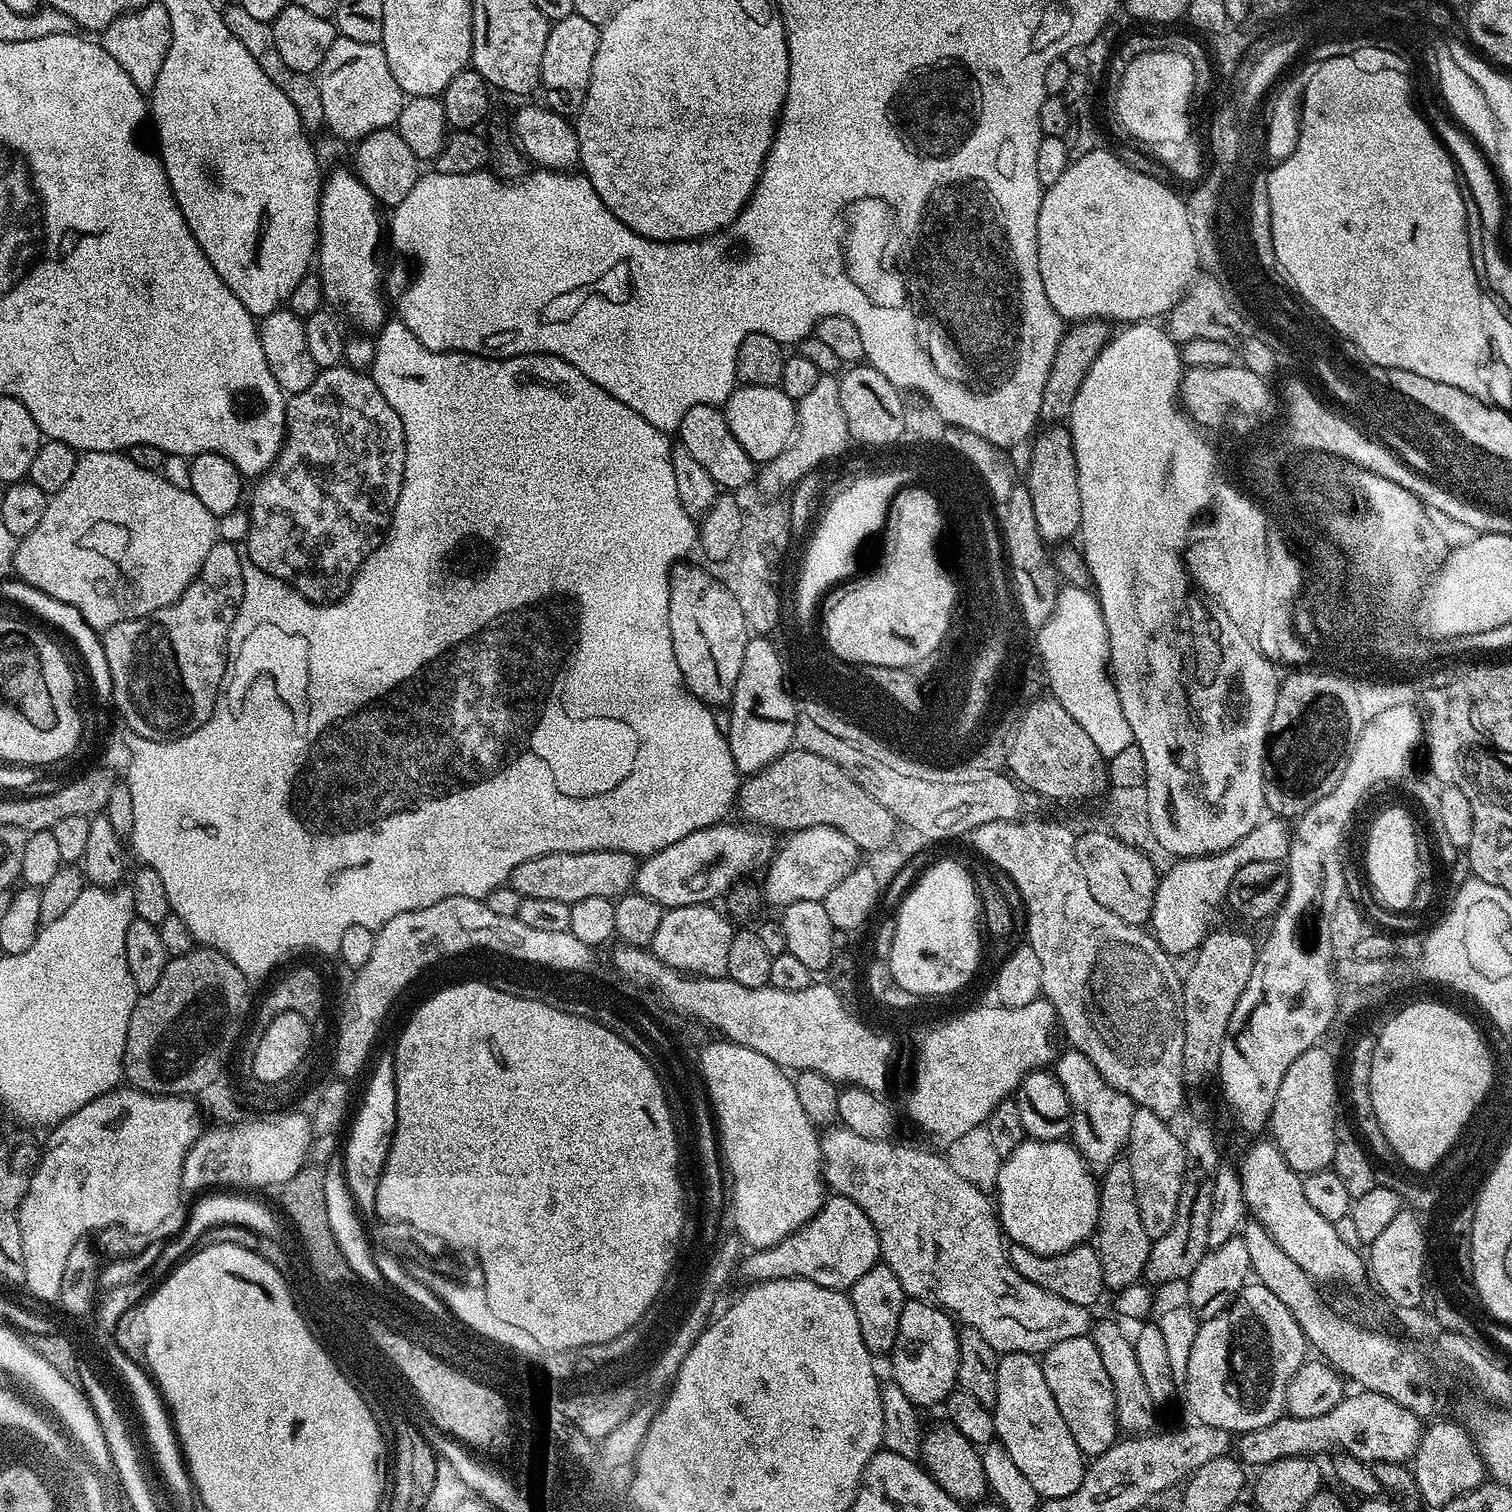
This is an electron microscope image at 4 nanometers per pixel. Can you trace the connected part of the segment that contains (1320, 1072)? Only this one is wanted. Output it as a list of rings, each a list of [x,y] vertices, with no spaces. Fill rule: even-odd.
[[[1324,1046],[1306,1050],[1286,1070],[1270,1117],[1270,1139],[1296,1172],[1307,1174],[1331,1169],[1336,1141],[1336,1064]]]

